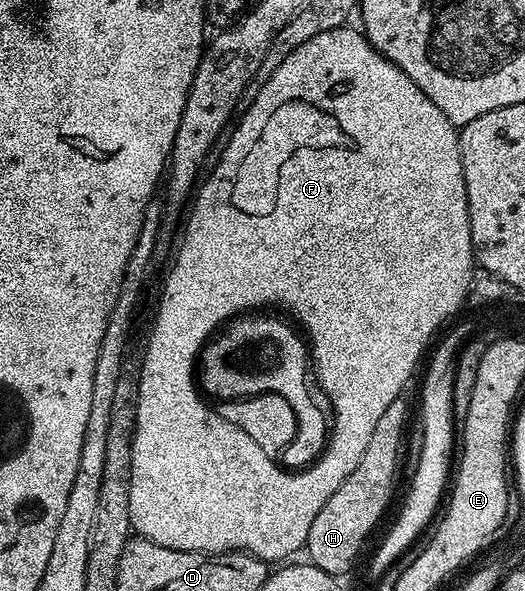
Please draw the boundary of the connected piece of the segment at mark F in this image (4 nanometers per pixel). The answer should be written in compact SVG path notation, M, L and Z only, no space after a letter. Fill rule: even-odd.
M345 27L345 28L343 28L343 29L331 29L331 30L330 30L330 31L322 31L322 35L314 35L314 39L306 39L306 43L302 43L302 47L298 47L298 48L297 48L297 49L295 49L295 50L294 50L294 51L290 51L290 55L286 55L286 59L282 59L282 63L281 63L281 64L280 64L280 66L279 66L279 67L277 67L277 68L276 68L276 70L275 70L275 71L274 71L274 75L270 75L270 76L269 76L269 77L265 77L265 78L263 78L263 81L262 81L262 84L264 84L264 86L262 86L262 87L261 87L261 89L260 89L260 90L258 90L258 91L257 91L257 93L256 93L256 98L254 98L254 99L253 99L253 101L252 101L252 102L250 102L250 103L249 103L249 105L248 105L248 110L246 110L246 111L245 111L245 113L244 113L244 114L242 114L242 113L243 113L243 112L241 112L241 113L240 113L240 114L239 114L239 117L240 117L240 116L241 116L241 117L240 117L240 122L238 122L238 121L239 121L239 117L238 117L238 120L237 120L237 121L236 121L236 122L235 122L235 125L236 125L236 124L237 124L237 125L236 125L236 130L234 130L234 131L233 131L233 133L232 133L232 138L230 138L230 139L229 139L229 141L228 141L228 142L226 142L226 141L227 141L227 140L225 140L225 141L224 141L224 142L223 142L223 145L224 145L224 144L225 144L225 145L224 145L224 150L222 150L222 149L223 149L223 145L222 145L222 148L221 148L221 149L220 149L220 150L219 150L219 153L220 153L220 152L221 152L221 153L220 153L220 158L218 158L218 159L217 159L217 161L216 161L216 166L214 166L214 167L213 167L213 169L212 169L212 174L210 174L210 175L209 175L209 177L208 177L208 178L206 178L206 177L207 177L207 176L205 176L205 177L204 177L204 178L203 178L203 181L202 181L202 184L201 184L201 185L200 185L200 186L199 186L199 188L197 188L197 189L196 189L196 190L195 190L195 193L194 193L194 198L195 198L195 197L196 197L196 202L194 202L194 203L193 203L193 205L192 205L192 214L190 214L190 215L189 215L189 217L188 217L188 226L186 226L186 227L185 227L185 229L184 229L184 238L182 238L182 239L181 239L181 241L180 241L180 250L178 250L178 251L177 251L177 253L176 253L176 262L174 262L174 263L173 263L173 265L172 265L172 270L170 270L170 271L169 271L169 273L168 273L168 278L166 278L166 279L165 279L165 281L164 281L164 294L162 294L162 295L161 295L161 297L160 297L160 306L158 306L158 307L157 307L157 309L156 309L156 322L154 322L154 323L153 323L153 324L152 324L152 325L150 325L150 332L151 332L151 333L153 333L153 335L158 335L158 337L162 337L162 339L166 339L166 341L146 341L146 348L147 348L147 349L148 349L148 350L150 350L150 351L154 351L154 353L158 353L158 355L142 355L142 360L141 360L141 361L140 361L140 363L141 363L141 365L140 365L140 366L138 366L138 372L139 372L139 374L140 374L140 382L139 382L139 383L138 383L138 399L137 399L137 400L136 400L136 430L135 430L135 431L134 431L134 439L133 439L133 440L132 440L132 466L131 466L131 467L130 467L130 523L131 523L131 524L132 524L132 529L133 529L133 530L135 530L135 532L136 532L136 533L137 533L137 534L139 534L139 536L141 536L141 537L145 537L145 538L146 538L146 539L147 539L147 541L153 541L153 542L154 542L154 543L158 543L158 544L159 544L159 545L161 545L161 546L162 546L162 547L170 547L170 548L171 548L171 549L177 549L177 550L178 550L178 551L194 551L194 552L195 552L195 553L231 553L231 552L233 552L233 551L243 551L243 552L245 552L245 553L253 553L253 555L255 555L255 556L256 556L256 557L259 557L259 558L260 558L260 560L262 560L262 561L267 561L267 562L269 562L269 563L275 563L275 561L280 561L280 560L281 560L281 561L280 561L280 562L283 562L283 561L284 561L284 560L285 560L285 559L288 559L288 558L284 558L284 559L283 559L283 557L288 557L288 556L290 556L290 555L291 555L291 553L296 553L296 552L298 552L298 551L299 551L299 549L300 549L300 552L301 552L301 550L303 550L303 549L304 549L304 548L305 548L305 546L307 546L307 544L308 544L308 536L309 536L309 535L310 535L310 527L311 527L311 525L312 525L312 524L314 524L314 518L315 518L315 517L317 517L317 516L318 516L318 511L322 511L322 507L323 507L323 506L324 506L324 504L325 504L325 503L326 503L326 499L330 499L330 495L334 495L334 491L338 491L338 487L342 487L342 483L346 483L346 475L350 475L350 471L354 471L354 467L358 467L358 462L360 462L360 461L361 461L361 460L362 460L362 454L364 454L364 453L365 453L365 451L366 451L366 447L367 447L367 445L369 445L369 443L370 443L370 439L371 439L371 437L372 437L372 436L373 436L373 435L374 435L374 427L378 427L378 423L379 423L379 421L381 421L381 420L382 420L382 415L386 415L386 407L390 407L390 403L394 403L394 402L395 402L395 401L398 401L398 400L401 400L401 397L402 397L402 394L403 394L403 393L400 393L400 392L402 392L402 391L403 391L403 389L404 389L404 388L406 388L406 387L407 387L407 385L408 385L408 380L410 380L410 379L411 379L411 377L412 377L412 372L414 372L414 371L415 371L415 369L416 369L416 364L418 364L418 363L419 363L419 361L420 361L420 356L422 356L422 355L423 355L423 353L424 353L424 348L426 348L426 347L427 347L427 345L428 345L428 340L430 340L430 339L431 339L431 337L432 337L432 336L434 336L434 335L435 335L435 333L436 333L436 328L438 328L438 327L439 327L439 325L440 325L440 324L442 324L442 323L443 323L443 321L444 321L444 320L446 320L446 319L447 319L447 317L452 317L452 316L454 316L454 315L455 315L455 313L456 313L456 312L458 312L458 311L459 311L459 309L460 309L460 304L462 304L462 305L464 305L464 304L465 304L465 302L467 302L467 300L468 300L468 291L469 291L469 289L470 289L470 287L471 287L471 285L472 285L472 281L473 281L473 278L474 278L474 254L473 254L473 252L472 252L472 236L471 236L471 235L470 235L470 215L469 215L469 214L468 214L468 200L467 200L467 199L466 199L466 183L465 183L465 182L464 182L464 172L463 172L463 171L462 171L462 159L461 159L461 158L460 158L460 134L459 134L459 132L458 132L458 129L457 129L457 126L455 126L455 125L452 125L452 124L451 124L451 123L450 123L450 119L446 119L446 115L442 115L442 111L438 111L438 107L434 107L434 103L430 103L430 99L429 99L429 98L428 98L428 97L427 97L427 96L426 96L426 95L425 95L425 94L424 94L424 93L423 93L423 92L422 92L422 90L421 90L421 89L419 89L419 87L418 87L418 86L416 86L416 84L415 84L415 83L414 83L414 79L410 79L410 78L409 78L409 77L407 77L407 76L406 76L406 75L405 75L405 73L403 73L403 72L402 72L402 70L400 70L400 69L399 69L399 68L398 68L398 67L397 67L397 66L396 66L396 64L394 64L394 63L393 63L393 61L388 61L388 60L387 60L387 59L385 59L385 58L384 58L384 56L382 56L382 55L381 55L381 54L380 54L380 53L379 53L379 52L378 52L378 51L377 51L377 49L376 49L376 48L375 48L375 47L373 47L373 45L371 45L371 44L370 44L370 42L368 42L368 39L367 39L367 37L365 37L365 36L364 36L364 34L363 34L363 32L361 32L361 30L360 30L360 29L359 29L359 28L356 28L356 29L352 29L352 28L353 28L353 27ZM216 305L222 305L222 307L226 307L226 310L225 310L225 311L224 311L224 312L223 312L223 313L224 313L224 314L225 314L225 313L236 313L236 312L238 312L238 311L243 311L243 310L245 310L245 308L246 308L246 307L250 307L250 308L252 308L252 309L254 309L254 310L257 310L257 311L267 311L267 310L271 310L271 309L273 309L273 310L283 310L283 312L284 312L284 313L285 313L285 314L287 314L287 316L288 316L288 317L289 317L289 318L291 318L291 320L292 320L292 321L293 321L293 322L295 322L295 324L296 324L296 325L297 325L297 326L299 326L299 328L300 328L300 329L301 329L301 330L302 330L302 333L303 333L303 336L304 336L304 337L305 337L305 338L306 338L306 344L307 344L307 346L308 346L308 348L309 348L309 350L310 350L310 361L311 361L311 364L312 364L312 365L313 365L313 366L314 366L314 377L315 377L315 380L320 380L320 379L326 379L326 387L327 387L327 389L329 389L329 391L330 391L330 392L331 392L331 394L333 394L333 395L334 395L334 400L335 400L335 404L334 404L334 420L335 420L335 426L334 426L334 427L335 427L335 428L336 428L336 436L335 436L335 438L334 438L334 439L333 439L333 441L332 441L332 450L330 450L330 455L329 455L329 457L322 457L322 459L318 459L318 460L317 460L317 461L315 461L315 463L313 463L313 465L310 465L310 466L307 466L307 467L304 467L304 468L301 468L301 470L302 470L302 471L301 471L301 473L287 473L287 471L286 471L286 470L284 470L284 469L279 469L279 467L278 467L278 466L276 466L276 464L277 464L277 462L276 462L276 461L275 461L275 460L273 460L273 458L270 458L270 457L268 457L268 456L267 456L267 455L265 455L265 453L261 453L261 451L260 451L260 448L258 448L258 447L257 447L257 444L256 444L256 443L254 443L254 439L250 439L250 435L249 435L249 434L248 434L248 433L247 433L247 432L246 432L246 431L242 431L242 430L241 430L241 429L240 429L240 428L239 428L239 427L222 427L222 426L220 426L220 425L219 425L219 424L218 424L218 422L217 422L217 420L216 420L216 417L212 417L212 416L210 416L210 417L208 417L208 412L207 412L207 411L206 411L206 410L205 410L205 409L204 409L204 405L200 405L200 401L196 401L196 393L192 393L192 377L188 377L188 369L192 369L192 353L196 353L196 345L200 345L200 337L204 337L204 333L207 333L207 331L208 331L208 329L209 329L209 327L210 327L210 321L211 321L211 319L208 319L208 318L207 318L207 319L202 319L202 315L200 315L200 309L208 309L208 310L210 310L210 311L211 311L211 313L212 313L212 314L214 314L214 307L216 307Z

